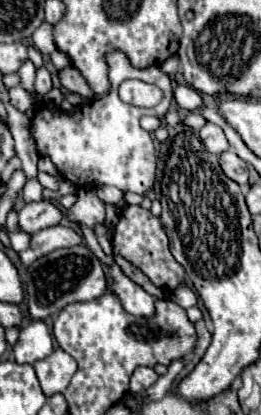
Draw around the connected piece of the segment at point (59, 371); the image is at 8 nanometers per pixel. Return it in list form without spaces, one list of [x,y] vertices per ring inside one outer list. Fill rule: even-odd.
[[[59,346],[53,350],[51,356],[35,362],[33,366],[35,366],[37,378],[41,382],[45,396],[65,392],[65,388],[69,386],[75,370],[77,370],[77,362]]]

